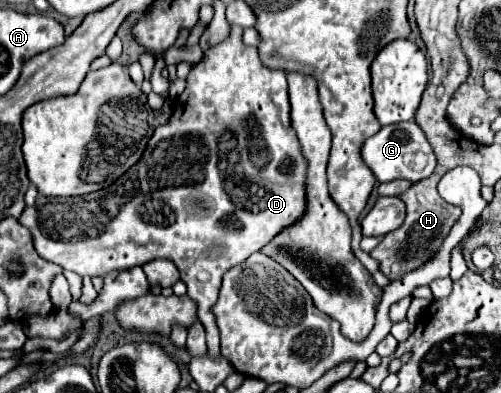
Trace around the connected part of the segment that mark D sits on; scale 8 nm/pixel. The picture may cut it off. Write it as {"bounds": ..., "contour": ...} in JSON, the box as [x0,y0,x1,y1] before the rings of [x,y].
{"bounds":[19,26,307,358],"contour":[[[231,26],[229,38],[223,40],[219,46],[205,52],[203,60],[189,72],[187,88],[175,100],[173,114],[171,114],[169,122],[155,128],[155,134],[151,136],[151,142],[147,142],[147,150],[143,152],[143,158],[139,158],[139,162],[135,166],[131,166],[131,170],[127,170],[127,174],[117,178],[109,188],[99,190],[99,192],[91,192],[91,194],[85,194],[85,196],[73,196],[73,198],[39,196],[37,202],[33,206],[25,206],[23,214],[19,216],[19,222],[23,222],[23,226],[27,226],[31,230],[37,254],[41,258],[45,258],[47,262],[53,262],[53,264],[57,264],[65,270],[71,270],[79,276],[105,276],[111,270],[127,270],[127,268],[133,268],[133,266],[143,266],[143,264],[157,260],[157,258],[173,260],[179,274],[181,274],[181,280],[187,286],[187,294],[199,304],[199,310],[205,312],[205,320],[201,324],[207,330],[208,353],[214,358],[220,356],[220,338],[217,326],[215,326],[215,318],[211,314],[211,306],[217,302],[217,294],[219,294],[223,274],[229,268],[237,266],[239,262],[247,260],[261,246],[271,242],[271,238],[275,234],[279,234],[285,226],[291,226],[295,220],[299,220],[299,216],[305,210],[305,170],[307,170],[307,162],[301,156],[301,148],[299,148],[295,130],[291,128],[291,120],[289,120],[289,98],[287,98],[285,72],[265,68],[261,64],[259,56],[257,56],[257,48],[245,46],[241,42],[241,32],[243,32],[243,28]]]}

